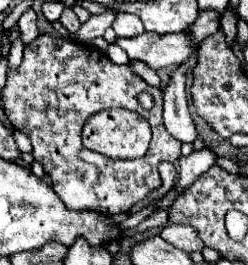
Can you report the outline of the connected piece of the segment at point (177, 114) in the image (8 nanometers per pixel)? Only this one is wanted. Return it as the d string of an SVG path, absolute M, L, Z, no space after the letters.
M197 58L187 60L181 64L169 84L163 88L163 122L167 132L175 136L181 142L193 142L197 138L195 124L191 120L189 108L187 108L187 94L185 94L185 72L197 64Z

